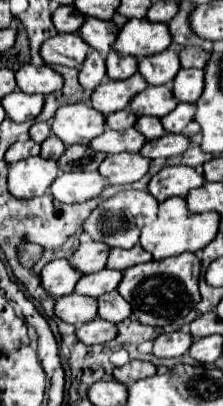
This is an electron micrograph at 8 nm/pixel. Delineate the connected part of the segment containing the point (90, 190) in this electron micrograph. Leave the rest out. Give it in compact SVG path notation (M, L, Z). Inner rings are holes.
M75 171L75 173L59 173L55 185L51 185L51 193L61 203L83 203L79 199L95 199L107 187L107 179L99 173Z

